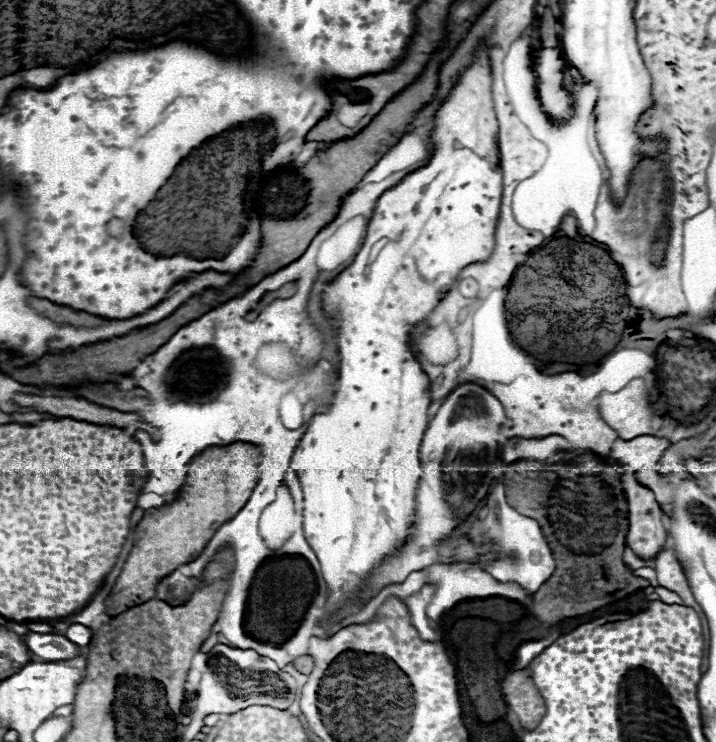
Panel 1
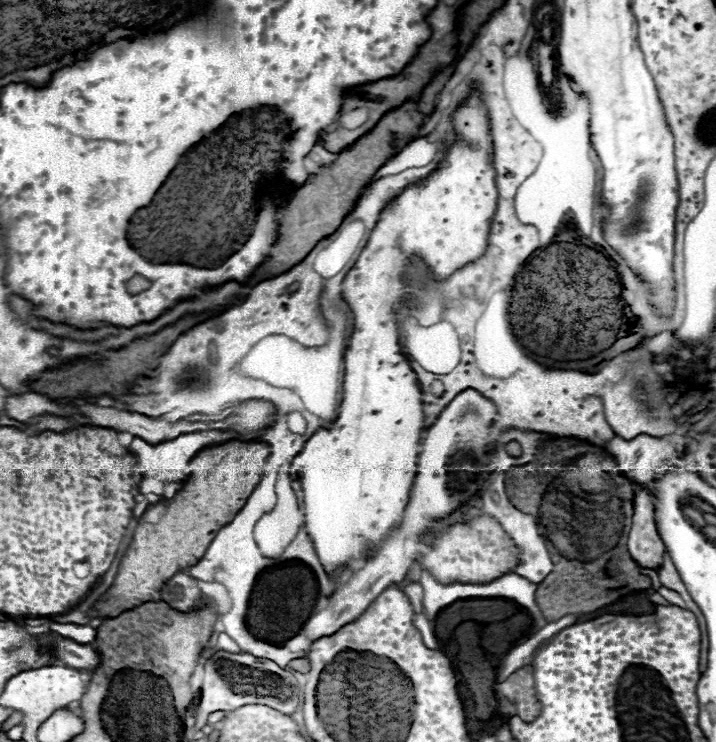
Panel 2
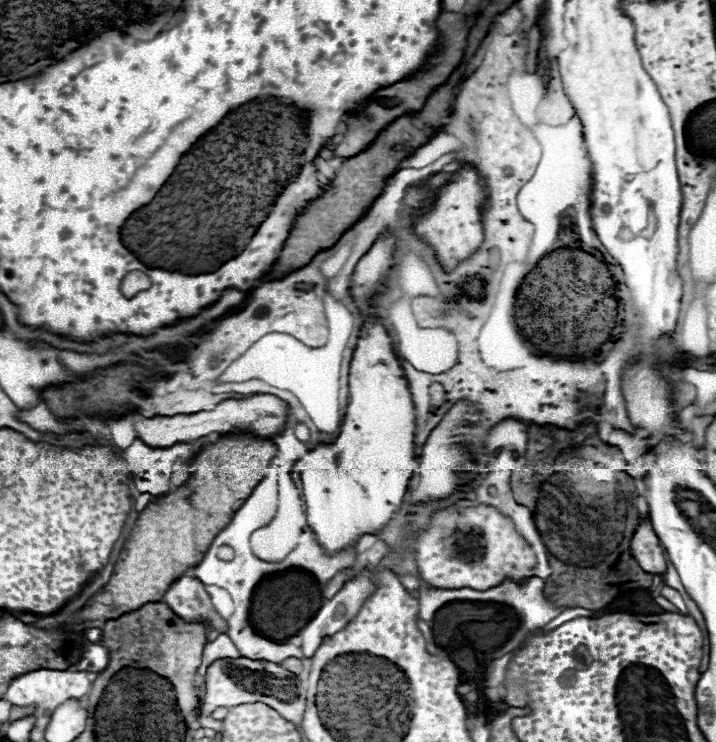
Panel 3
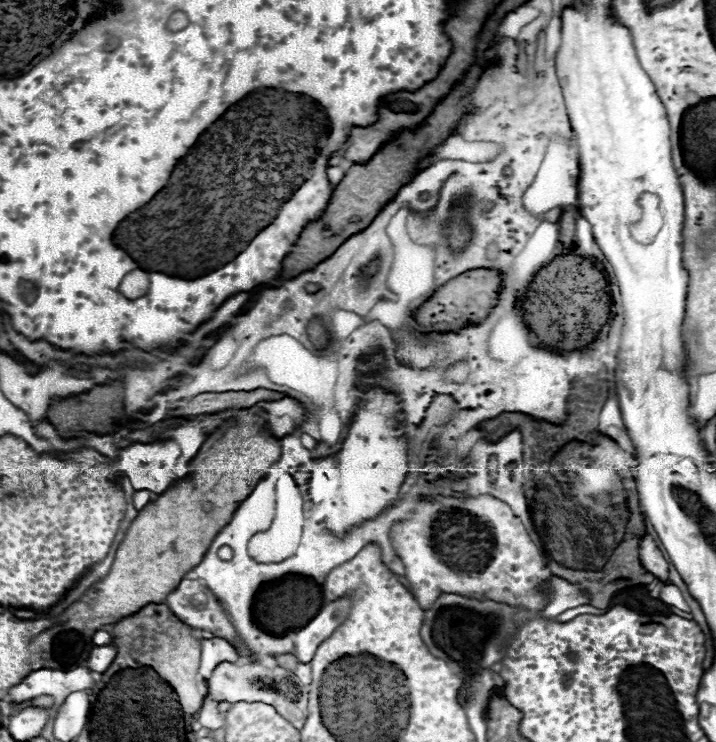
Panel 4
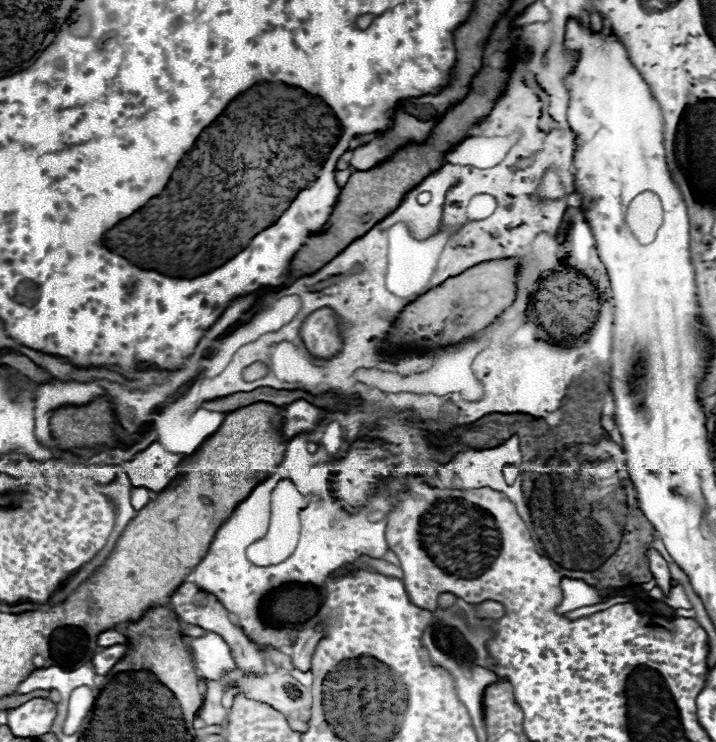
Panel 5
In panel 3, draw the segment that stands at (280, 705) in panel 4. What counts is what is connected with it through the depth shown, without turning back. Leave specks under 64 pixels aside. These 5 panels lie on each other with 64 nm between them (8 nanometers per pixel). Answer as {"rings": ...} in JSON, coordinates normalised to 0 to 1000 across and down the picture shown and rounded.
{"rings":[[[307,887],[296,892],[285,911],[285,946],[279,951],[279,962],[293,962],[302,954],[327,954],[332,949],[369,946],[388,957],[397,968],[408,970],[413,978],[422,973],[425,951],[427,951],[427,927],[419,922],[413,908],[397,903],[391,895],[374,889],[349,889],[349,887]]]}

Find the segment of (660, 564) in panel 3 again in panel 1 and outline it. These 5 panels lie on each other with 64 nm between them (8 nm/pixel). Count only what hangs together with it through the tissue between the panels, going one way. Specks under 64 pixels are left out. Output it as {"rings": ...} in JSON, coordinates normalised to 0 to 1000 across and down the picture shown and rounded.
{"rings":[[[849,620],[846,625],[866,639],[869,658],[877,671],[880,714],[874,720],[874,733],[894,752],[913,752],[927,736],[930,722],[930,712],[925,706],[925,687],[913,666],[902,655],[897,655],[880,633],[863,628],[858,620]]]}

